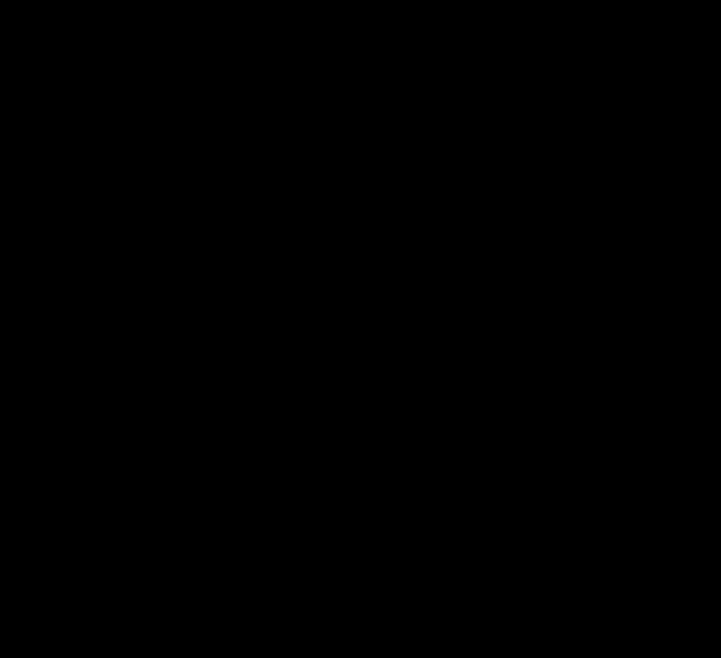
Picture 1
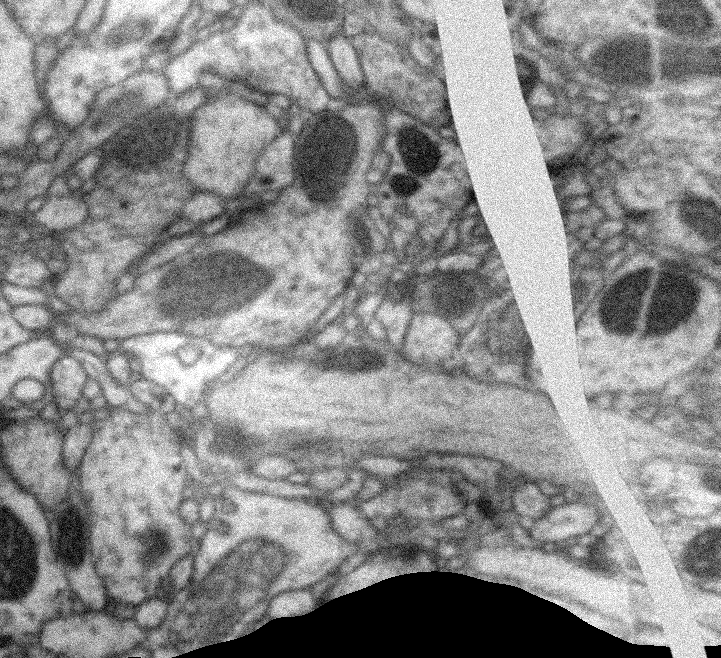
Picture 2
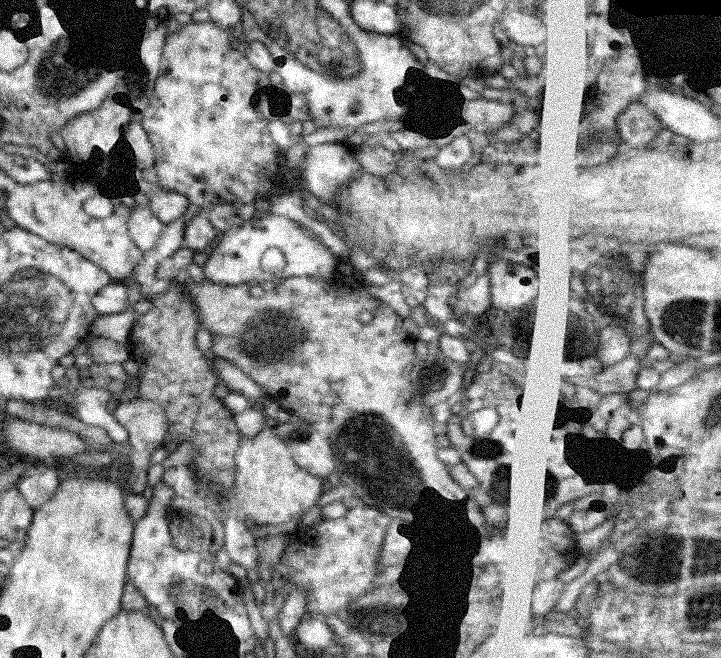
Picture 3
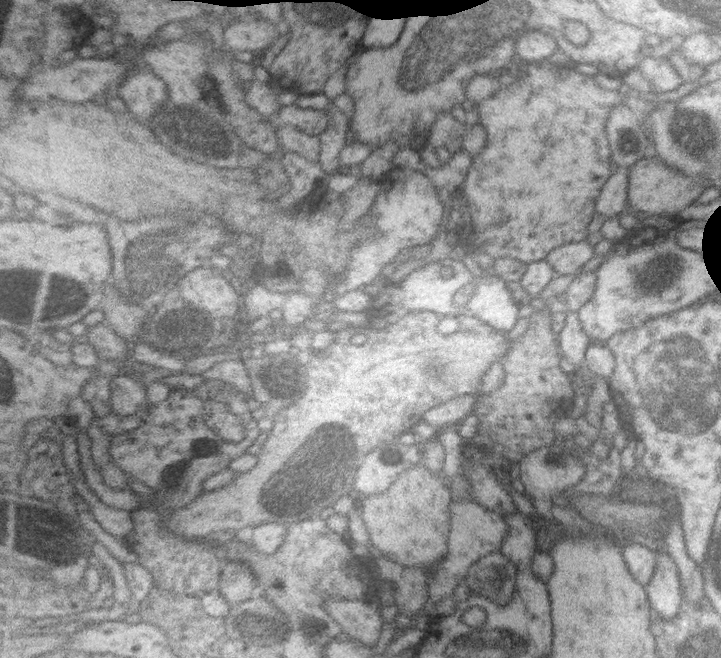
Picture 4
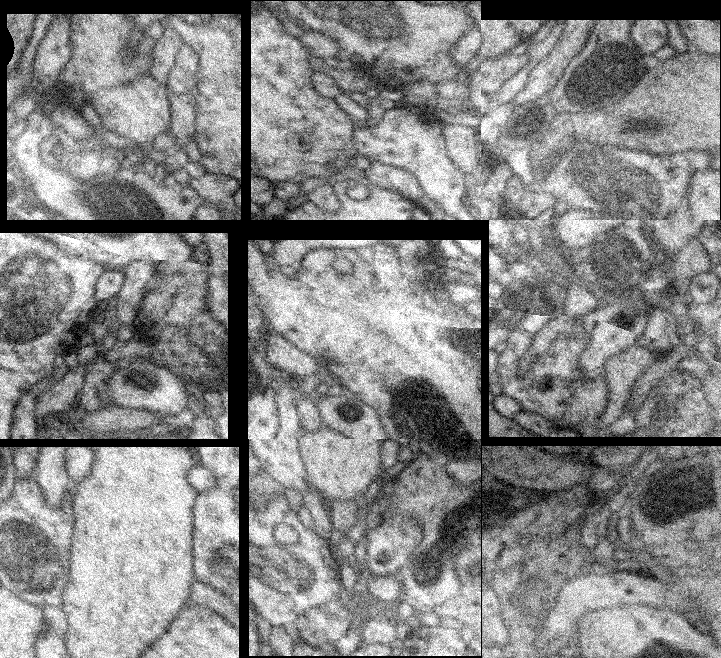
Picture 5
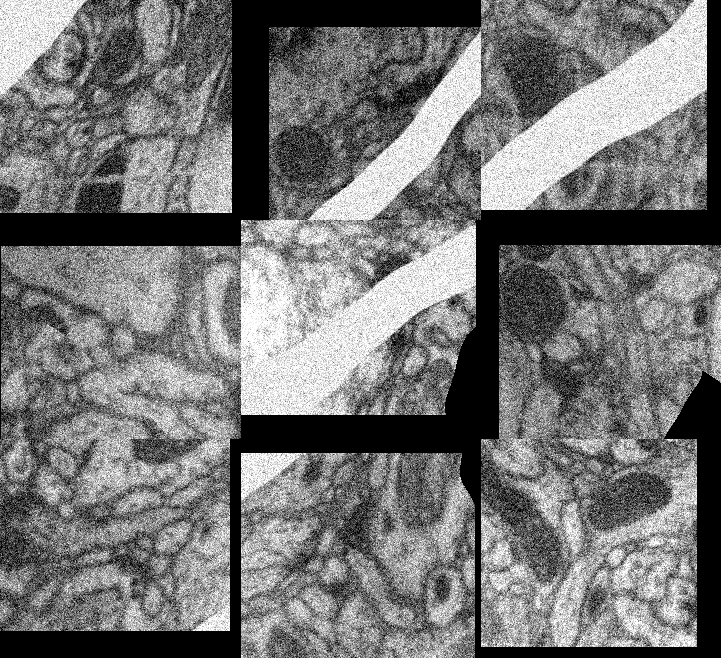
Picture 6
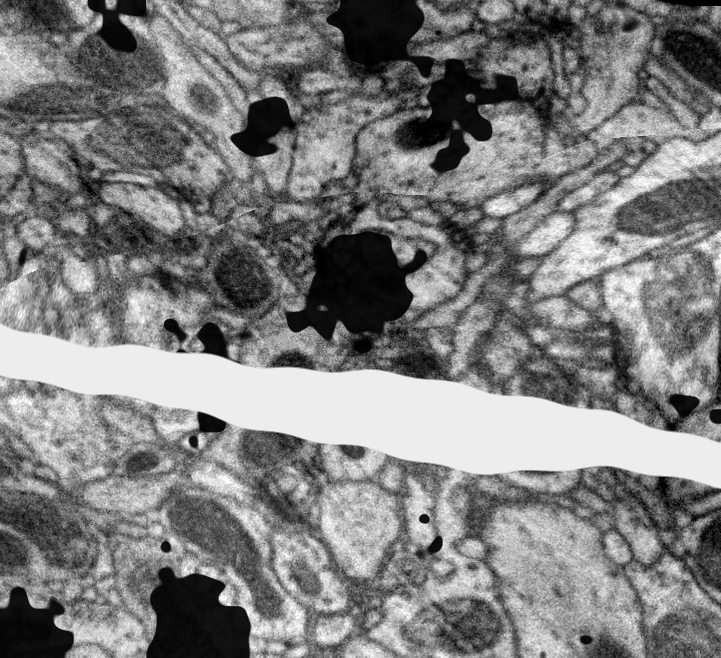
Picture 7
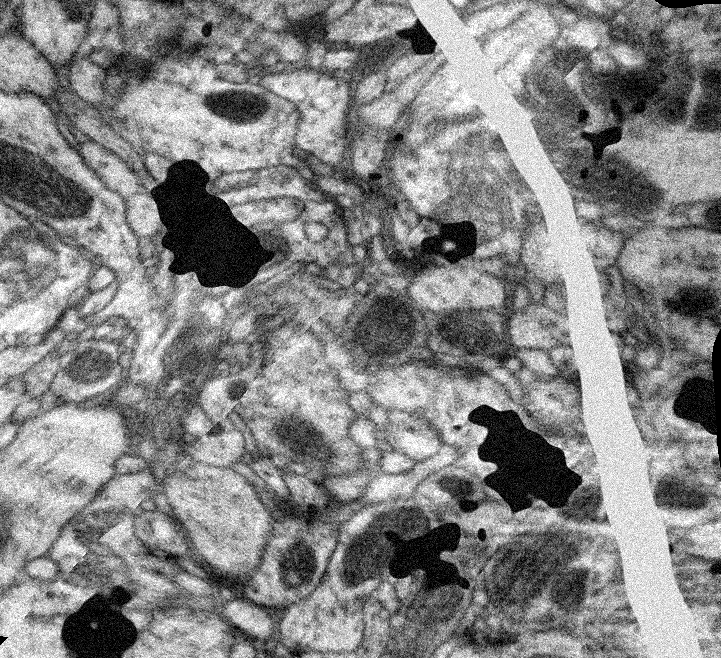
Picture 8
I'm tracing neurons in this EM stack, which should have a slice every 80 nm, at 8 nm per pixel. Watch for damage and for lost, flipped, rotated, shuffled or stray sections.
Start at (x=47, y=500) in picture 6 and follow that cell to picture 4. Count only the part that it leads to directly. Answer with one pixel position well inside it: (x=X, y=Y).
(x=574, y=343)

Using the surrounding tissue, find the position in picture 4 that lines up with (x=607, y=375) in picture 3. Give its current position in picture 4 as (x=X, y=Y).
(x=126, y=360)

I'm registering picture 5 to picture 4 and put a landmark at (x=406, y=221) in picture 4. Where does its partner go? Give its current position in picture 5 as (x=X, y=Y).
(x=403, y=149)

